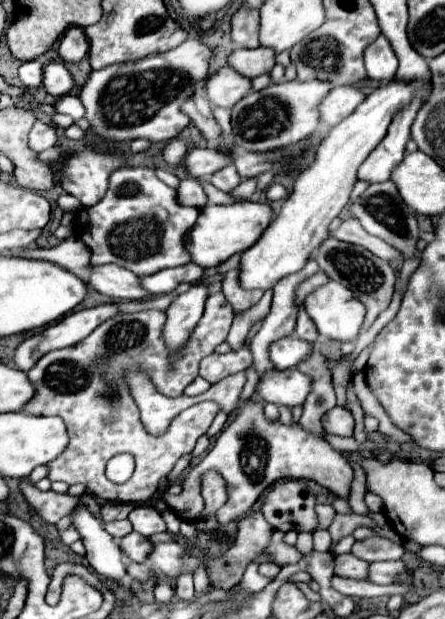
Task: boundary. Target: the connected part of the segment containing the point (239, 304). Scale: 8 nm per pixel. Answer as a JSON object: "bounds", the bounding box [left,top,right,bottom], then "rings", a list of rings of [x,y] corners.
{"bounds":[223,270,263,314],"rings":[[[231,270],[229,274],[225,274],[223,278],[223,294],[227,298],[227,302],[233,306],[235,314],[241,314],[245,310],[249,310],[251,306],[255,306],[263,292],[247,292],[243,288],[239,288],[239,280],[237,280],[237,270]]]}

